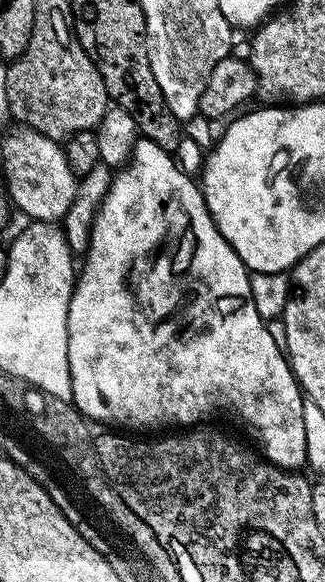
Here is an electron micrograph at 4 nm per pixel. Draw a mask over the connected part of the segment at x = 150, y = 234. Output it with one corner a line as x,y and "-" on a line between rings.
138,140
131,152
131,160
112,176
101,207
95,213
91,238
87,244
87,252
81,261
77,273
75,290
71,292
69,303
69,371
71,372
71,401
76,410
84,418
91,421
112,421
119,431
135,431
131,429
163,429
159,431
179,431
182,425
195,427
206,417
214,413
224,413
227,417
236,417
243,421
247,433
256,441
258,452
278,469
299,471
307,465
305,418
302,414
302,401
305,396
291,370
284,350
273,341
267,330
267,322
257,315
257,307
253,307
253,291
251,290
251,273
243,264
234,247
217,231
213,219
209,215
209,207
203,198
202,188
192,176
186,175
176,158
167,153
157,143

